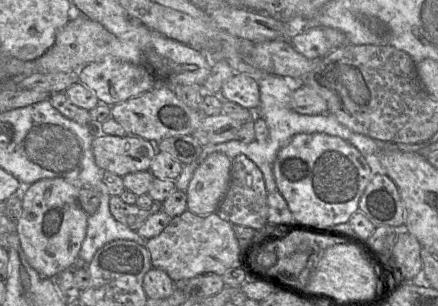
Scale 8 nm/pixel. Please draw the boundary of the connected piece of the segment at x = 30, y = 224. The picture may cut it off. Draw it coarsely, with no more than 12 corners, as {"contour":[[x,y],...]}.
{"contour":[[62,178],[29,185],[16,221],[40,275],[73,269],[88,215]]}

